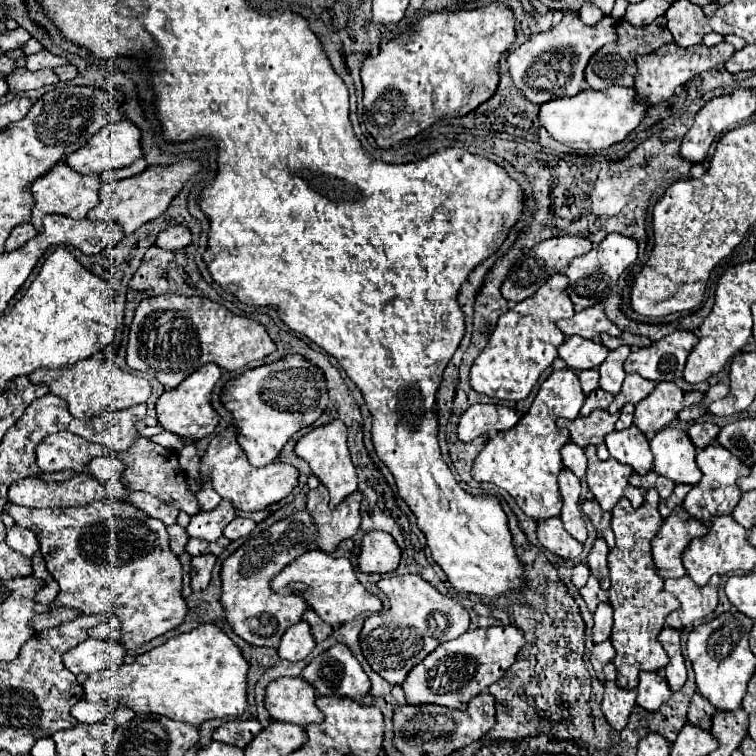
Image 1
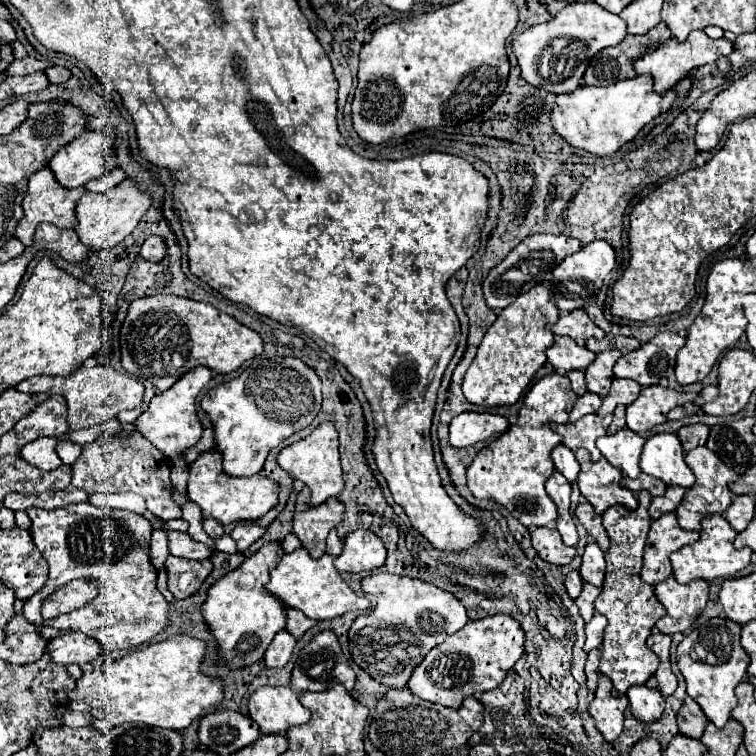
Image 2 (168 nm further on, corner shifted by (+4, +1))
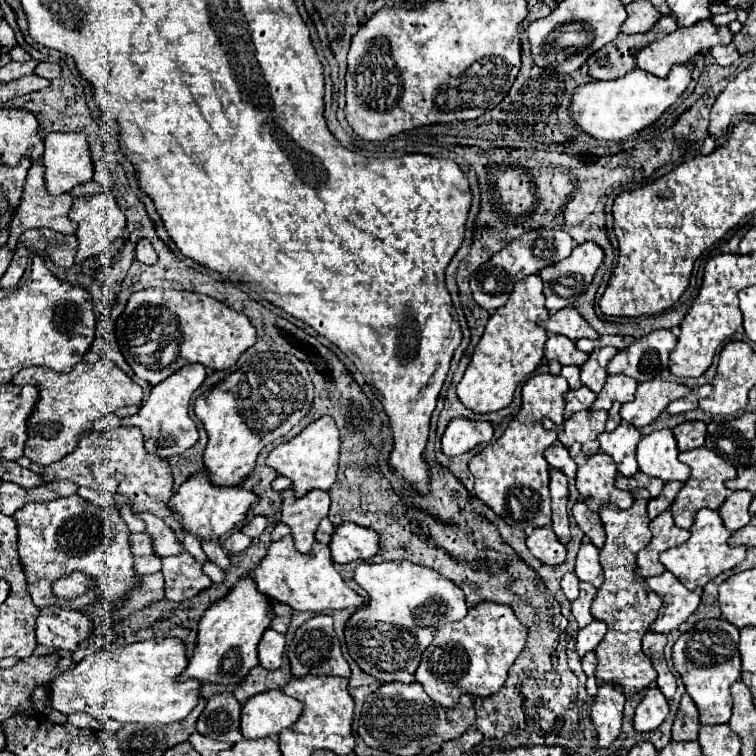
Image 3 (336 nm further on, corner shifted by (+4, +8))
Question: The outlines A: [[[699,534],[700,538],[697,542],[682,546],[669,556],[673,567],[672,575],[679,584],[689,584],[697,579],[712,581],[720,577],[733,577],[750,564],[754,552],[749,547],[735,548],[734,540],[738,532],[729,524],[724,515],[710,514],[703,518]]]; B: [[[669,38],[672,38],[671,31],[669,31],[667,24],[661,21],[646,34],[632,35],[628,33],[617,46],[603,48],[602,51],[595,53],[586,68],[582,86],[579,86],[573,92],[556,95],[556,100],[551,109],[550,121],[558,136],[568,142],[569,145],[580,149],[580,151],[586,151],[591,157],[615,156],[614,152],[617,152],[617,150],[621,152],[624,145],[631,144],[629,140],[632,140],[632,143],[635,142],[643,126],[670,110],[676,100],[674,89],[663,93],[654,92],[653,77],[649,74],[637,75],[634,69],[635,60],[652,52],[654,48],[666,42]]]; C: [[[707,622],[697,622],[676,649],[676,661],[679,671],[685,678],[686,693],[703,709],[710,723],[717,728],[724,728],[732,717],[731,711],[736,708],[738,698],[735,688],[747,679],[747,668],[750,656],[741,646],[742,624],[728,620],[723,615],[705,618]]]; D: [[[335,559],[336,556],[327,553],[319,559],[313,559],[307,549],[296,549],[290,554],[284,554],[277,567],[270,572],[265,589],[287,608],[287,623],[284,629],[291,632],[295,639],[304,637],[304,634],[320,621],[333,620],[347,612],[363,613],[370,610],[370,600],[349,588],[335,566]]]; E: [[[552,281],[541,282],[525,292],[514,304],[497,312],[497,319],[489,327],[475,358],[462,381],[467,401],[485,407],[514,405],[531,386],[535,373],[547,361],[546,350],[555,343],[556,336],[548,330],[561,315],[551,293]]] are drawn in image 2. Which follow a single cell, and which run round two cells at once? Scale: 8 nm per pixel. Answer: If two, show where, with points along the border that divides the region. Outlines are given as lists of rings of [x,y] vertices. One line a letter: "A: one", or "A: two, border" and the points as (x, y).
A: one
B: two, border (637, 75), (618, 79), (607, 85), (591, 86), (583, 84)
C: one
D: two, border (287, 608), (299, 609), (311, 620), (318, 622)
E: one

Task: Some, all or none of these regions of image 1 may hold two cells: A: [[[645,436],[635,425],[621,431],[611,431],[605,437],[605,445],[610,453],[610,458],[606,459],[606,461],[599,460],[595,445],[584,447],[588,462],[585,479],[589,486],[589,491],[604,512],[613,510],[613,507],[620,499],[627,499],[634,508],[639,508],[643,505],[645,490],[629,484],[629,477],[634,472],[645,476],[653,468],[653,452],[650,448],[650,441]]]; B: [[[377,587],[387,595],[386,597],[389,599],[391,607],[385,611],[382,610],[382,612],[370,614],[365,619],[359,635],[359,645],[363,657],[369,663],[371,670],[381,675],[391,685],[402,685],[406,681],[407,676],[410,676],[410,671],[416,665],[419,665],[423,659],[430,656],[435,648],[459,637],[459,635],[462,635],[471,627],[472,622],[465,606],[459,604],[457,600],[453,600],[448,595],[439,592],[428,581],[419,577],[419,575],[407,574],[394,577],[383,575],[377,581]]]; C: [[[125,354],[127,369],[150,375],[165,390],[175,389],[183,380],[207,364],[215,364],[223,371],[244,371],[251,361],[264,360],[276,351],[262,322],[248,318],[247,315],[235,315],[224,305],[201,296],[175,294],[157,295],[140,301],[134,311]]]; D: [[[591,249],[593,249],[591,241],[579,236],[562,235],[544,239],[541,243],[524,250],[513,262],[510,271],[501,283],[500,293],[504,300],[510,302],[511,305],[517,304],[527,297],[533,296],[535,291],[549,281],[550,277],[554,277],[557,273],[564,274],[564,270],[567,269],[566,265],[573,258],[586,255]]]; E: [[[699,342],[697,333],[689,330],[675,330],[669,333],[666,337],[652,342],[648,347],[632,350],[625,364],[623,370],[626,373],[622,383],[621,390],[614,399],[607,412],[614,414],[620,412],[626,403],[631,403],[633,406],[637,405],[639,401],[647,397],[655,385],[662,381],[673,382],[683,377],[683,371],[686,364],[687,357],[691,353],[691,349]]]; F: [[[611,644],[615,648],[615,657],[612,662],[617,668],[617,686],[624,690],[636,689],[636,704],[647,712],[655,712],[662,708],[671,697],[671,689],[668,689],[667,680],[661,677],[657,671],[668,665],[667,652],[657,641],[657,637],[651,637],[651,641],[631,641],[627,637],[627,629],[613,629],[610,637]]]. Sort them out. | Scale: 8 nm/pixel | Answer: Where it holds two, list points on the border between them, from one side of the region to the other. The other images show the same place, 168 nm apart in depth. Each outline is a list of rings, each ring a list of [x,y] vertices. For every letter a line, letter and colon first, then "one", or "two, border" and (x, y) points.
A: two, border (610, 458), (612, 457), (627, 464), (633, 472)
B: one
C: one
D: one
E: two, border (626, 374), (638, 373), (655, 384)
F: two, border (656, 672), (642, 671), (638, 676), (636, 688)

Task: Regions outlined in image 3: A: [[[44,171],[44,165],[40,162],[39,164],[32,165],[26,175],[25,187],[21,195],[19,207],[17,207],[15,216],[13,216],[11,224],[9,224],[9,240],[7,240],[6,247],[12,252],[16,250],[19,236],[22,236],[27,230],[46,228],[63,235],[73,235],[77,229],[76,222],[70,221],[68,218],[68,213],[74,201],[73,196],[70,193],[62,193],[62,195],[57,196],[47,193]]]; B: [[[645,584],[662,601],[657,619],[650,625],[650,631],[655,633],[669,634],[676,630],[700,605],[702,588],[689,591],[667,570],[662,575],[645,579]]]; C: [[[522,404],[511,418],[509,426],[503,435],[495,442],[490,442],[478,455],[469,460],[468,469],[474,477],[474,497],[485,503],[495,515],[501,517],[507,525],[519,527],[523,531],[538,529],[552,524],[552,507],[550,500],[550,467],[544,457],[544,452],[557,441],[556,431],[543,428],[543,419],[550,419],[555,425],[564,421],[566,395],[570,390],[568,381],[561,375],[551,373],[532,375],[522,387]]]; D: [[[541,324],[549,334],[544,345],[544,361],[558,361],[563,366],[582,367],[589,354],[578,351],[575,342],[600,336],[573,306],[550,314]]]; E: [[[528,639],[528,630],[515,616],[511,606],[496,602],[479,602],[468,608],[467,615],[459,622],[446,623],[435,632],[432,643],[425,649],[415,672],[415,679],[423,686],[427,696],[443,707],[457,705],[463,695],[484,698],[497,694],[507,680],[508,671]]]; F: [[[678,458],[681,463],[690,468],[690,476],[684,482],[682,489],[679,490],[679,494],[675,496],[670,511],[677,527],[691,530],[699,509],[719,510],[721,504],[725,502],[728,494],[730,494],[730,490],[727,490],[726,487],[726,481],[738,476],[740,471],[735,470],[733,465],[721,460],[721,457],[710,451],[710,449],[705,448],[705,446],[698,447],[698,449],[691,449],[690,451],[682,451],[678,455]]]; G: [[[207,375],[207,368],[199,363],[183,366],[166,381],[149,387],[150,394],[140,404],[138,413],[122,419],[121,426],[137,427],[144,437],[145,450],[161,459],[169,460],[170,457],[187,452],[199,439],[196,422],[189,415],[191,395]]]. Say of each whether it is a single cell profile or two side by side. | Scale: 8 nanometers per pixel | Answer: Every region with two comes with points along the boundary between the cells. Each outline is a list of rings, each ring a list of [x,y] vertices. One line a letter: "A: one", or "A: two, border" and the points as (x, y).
A: one
B: one
C: one
D: two, border (549, 335), (551, 333), (563, 334), (574, 342)
E: one
F: one
G: one

